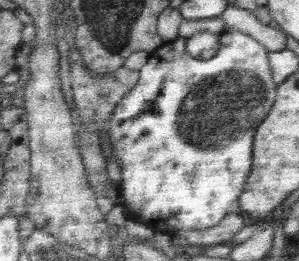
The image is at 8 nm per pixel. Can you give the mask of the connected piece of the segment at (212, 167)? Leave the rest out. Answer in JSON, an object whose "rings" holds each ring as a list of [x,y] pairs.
{"rings":[[[226,30],[219,34],[219,48],[214,57],[210,59],[198,59],[188,55],[185,51],[185,38],[178,37],[175,40],[165,42],[156,49],[149,52],[147,64],[140,70],[140,79],[136,86],[129,91],[128,95],[118,103],[114,114],[110,117],[110,129],[113,131],[112,145],[116,152],[116,160],[122,163],[123,178],[118,184],[120,196],[124,200],[123,208],[128,212],[128,218],[132,221],[139,221],[147,224],[151,228],[158,226],[166,233],[174,234],[180,230],[206,229],[217,226],[226,217],[239,211],[238,197],[242,195],[246,187],[248,173],[252,171],[252,141],[254,141],[254,131],[256,127],[266,119],[268,111],[272,109],[272,103],[277,96],[277,84],[273,80],[273,70],[269,66],[269,50],[259,40],[246,32],[238,30]]]}

